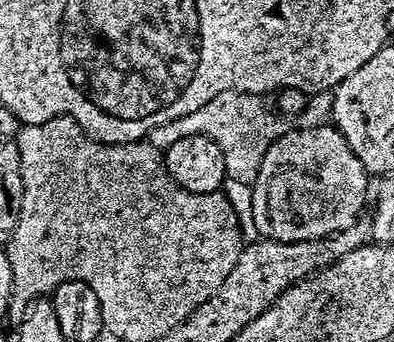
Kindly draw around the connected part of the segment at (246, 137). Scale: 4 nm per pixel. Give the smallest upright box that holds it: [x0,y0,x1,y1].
[146,90,332,188]

